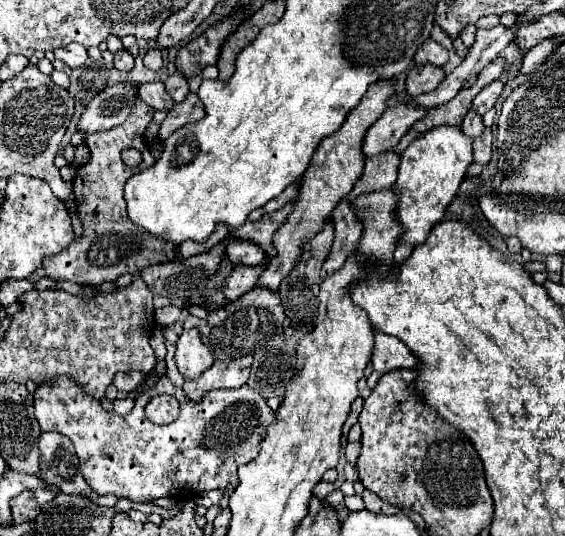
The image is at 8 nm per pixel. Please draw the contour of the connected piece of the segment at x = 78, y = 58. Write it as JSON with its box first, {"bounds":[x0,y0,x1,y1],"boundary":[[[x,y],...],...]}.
{"bounds":[55,42,87,68],"boundary":[[[73,42],[73,44],[67,44],[63,48],[57,48],[55,50],[55,58],[61,60],[61,62],[65,62],[71,68],[77,68],[77,66],[83,66],[85,64],[87,50],[85,50],[85,46]]]}

